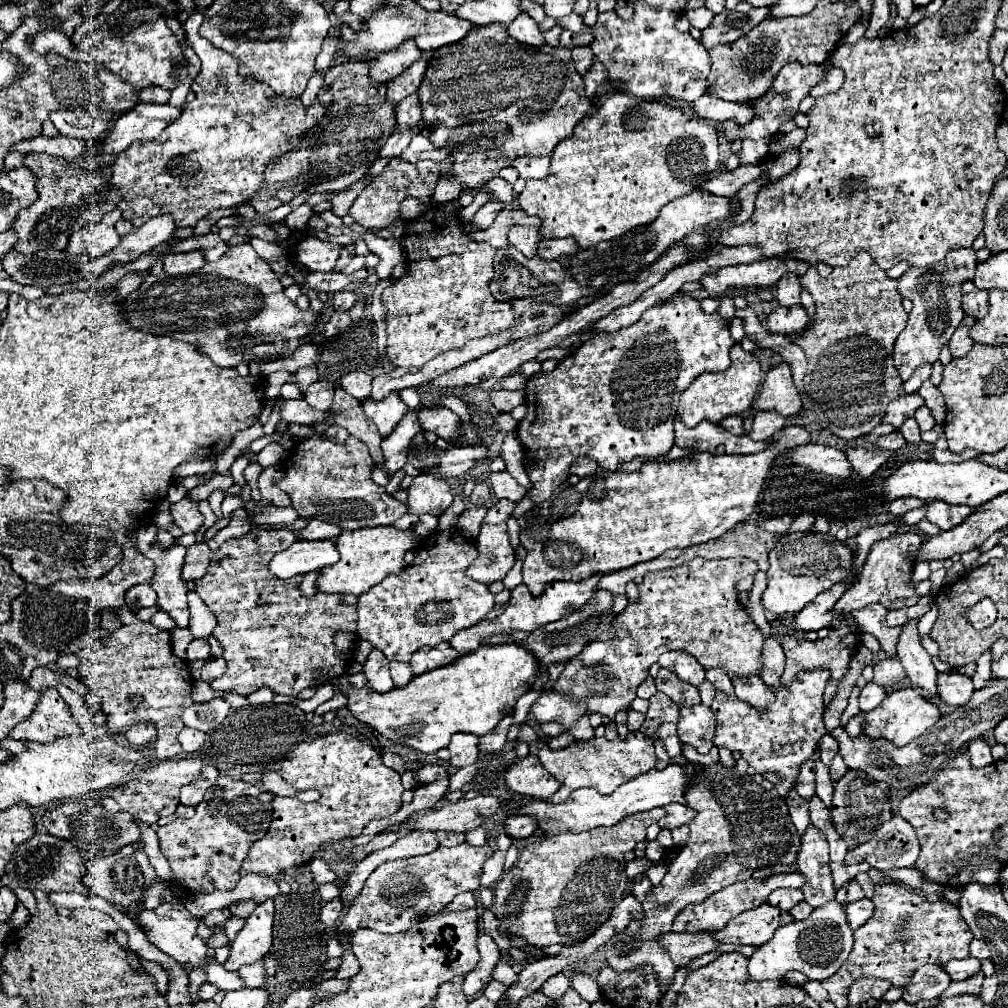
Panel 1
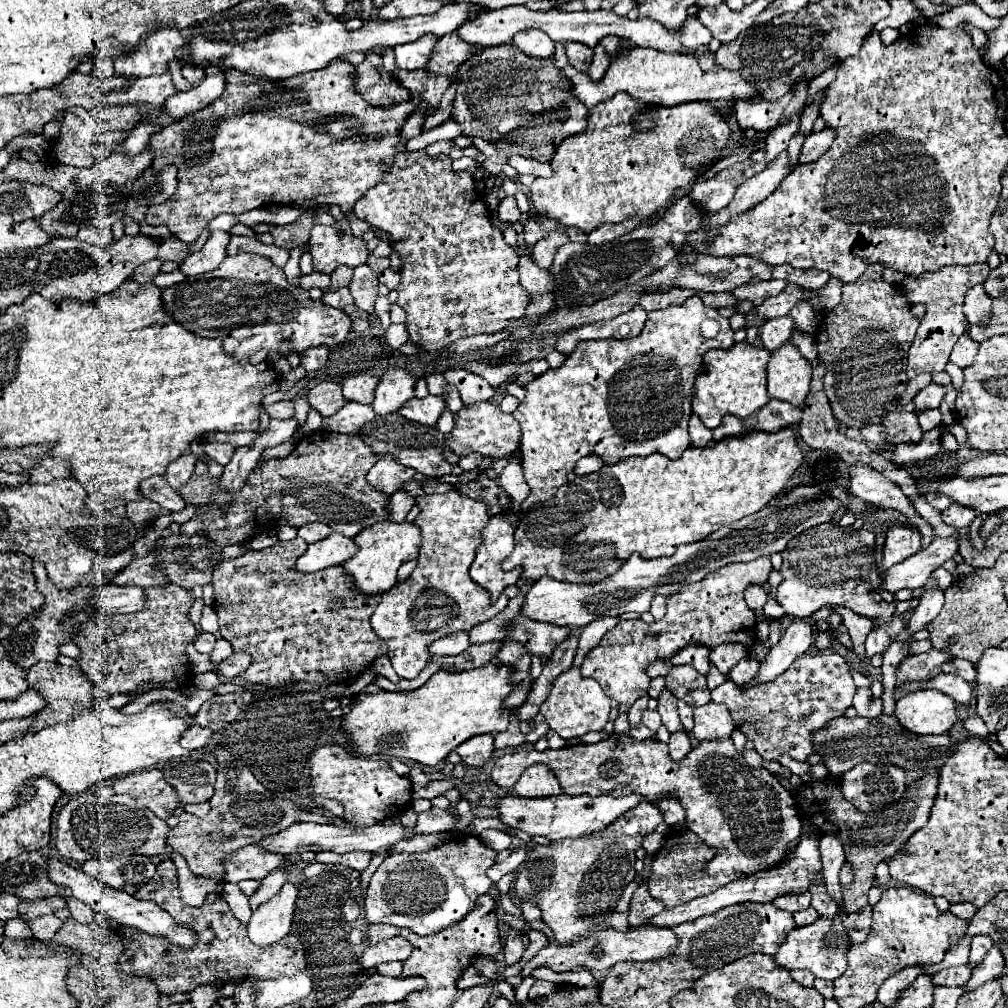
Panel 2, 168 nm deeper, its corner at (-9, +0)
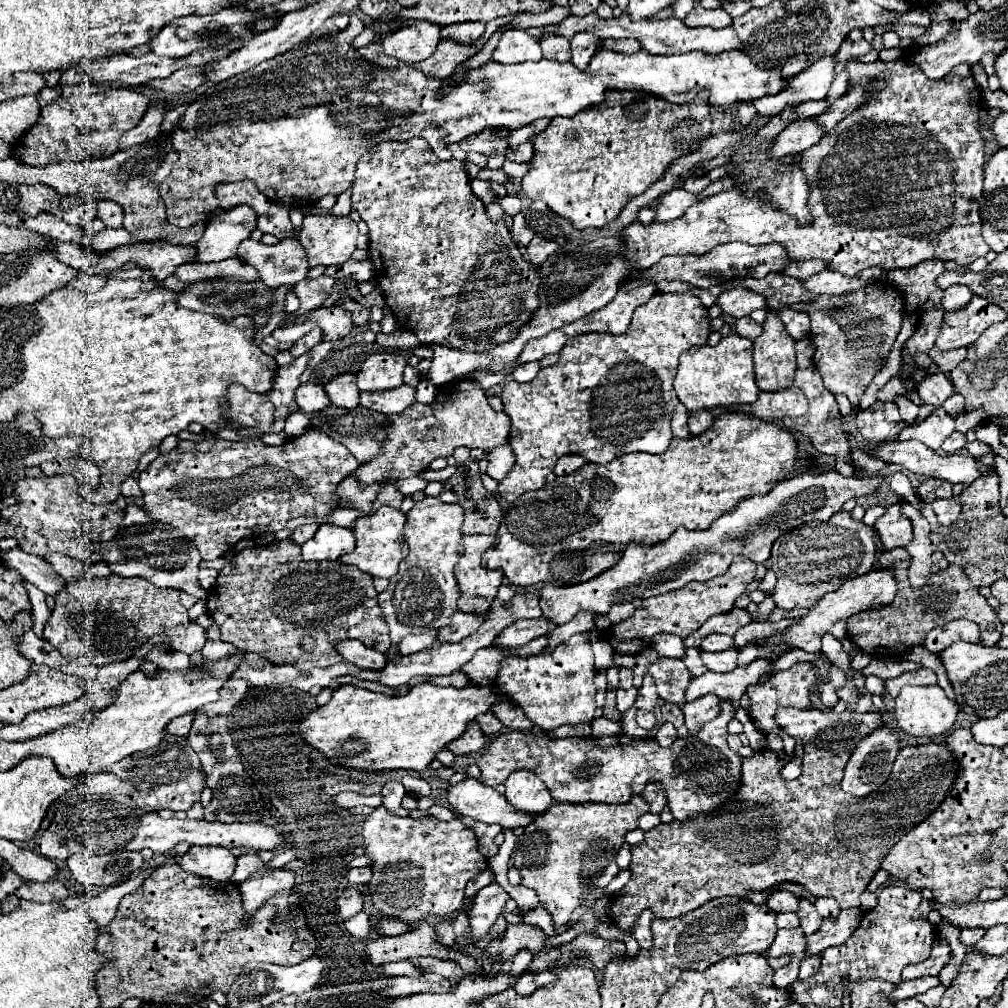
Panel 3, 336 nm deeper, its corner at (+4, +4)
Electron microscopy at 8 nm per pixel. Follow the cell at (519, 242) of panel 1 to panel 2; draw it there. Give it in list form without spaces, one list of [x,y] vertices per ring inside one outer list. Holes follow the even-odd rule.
[[[552,230],[552,232],[548,232],[544,238],[540,238],[540,240],[532,246],[530,256],[534,258],[534,262],[536,262],[540,268],[550,268],[556,250],[558,250],[560,246],[564,246],[566,242],[568,242],[568,236],[566,236],[562,230]]]

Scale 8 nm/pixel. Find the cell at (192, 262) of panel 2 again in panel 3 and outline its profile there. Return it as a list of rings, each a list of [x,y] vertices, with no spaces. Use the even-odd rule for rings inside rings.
[[[247,204],[215,216],[197,246],[197,262],[219,262],[237,256],[237,246],[257,228],[257,214]]]

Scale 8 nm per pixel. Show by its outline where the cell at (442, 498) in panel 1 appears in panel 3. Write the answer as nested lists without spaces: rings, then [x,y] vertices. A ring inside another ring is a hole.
[[[427,496],[425,500],[415,502],[415,506],[409,510],[405,526],[409,556],[401,562],[399,572],[389,580],[387,590],[379,594],[379,604],[391,630],[391,648],[387,652],[389,662],[401,658],[399,654],[395,654],[395,646],[401,642],[403,636],[447,626],[453,612],[457,612],[461,590],[457,586],[453,568],[463,554],[461,524],[463,508],[455,504],[445,504],[439,498]]]

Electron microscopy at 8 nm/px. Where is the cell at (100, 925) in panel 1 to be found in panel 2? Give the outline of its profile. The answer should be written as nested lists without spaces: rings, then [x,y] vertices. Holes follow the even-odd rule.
[[[68,898],[68,910],[72,912],[72,918],[76,918],[82,924],[96,922],[96,912],[90,906],[84,906],[84,902],[80,902],[76,898]]]

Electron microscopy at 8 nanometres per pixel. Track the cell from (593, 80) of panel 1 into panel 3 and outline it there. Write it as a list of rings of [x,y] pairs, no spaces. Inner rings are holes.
[[[579,32],[575,34],[575,38],[571,38],[571,62],[575,68],[587,68],[589,60],[597,52],[597,42],[599,38],[595,38],[595,34],[591,32]]]

